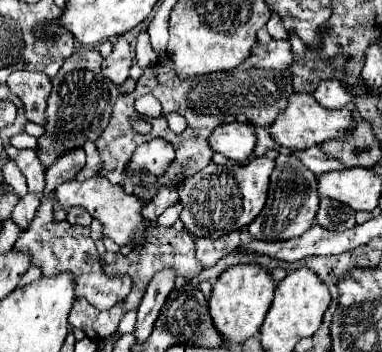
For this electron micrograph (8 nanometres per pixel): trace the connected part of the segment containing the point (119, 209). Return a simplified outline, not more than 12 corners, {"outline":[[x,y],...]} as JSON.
{"outline":[[103,177],[55,189],[63,209],[87,209],[117,245],[139,247],[143,203]]}

